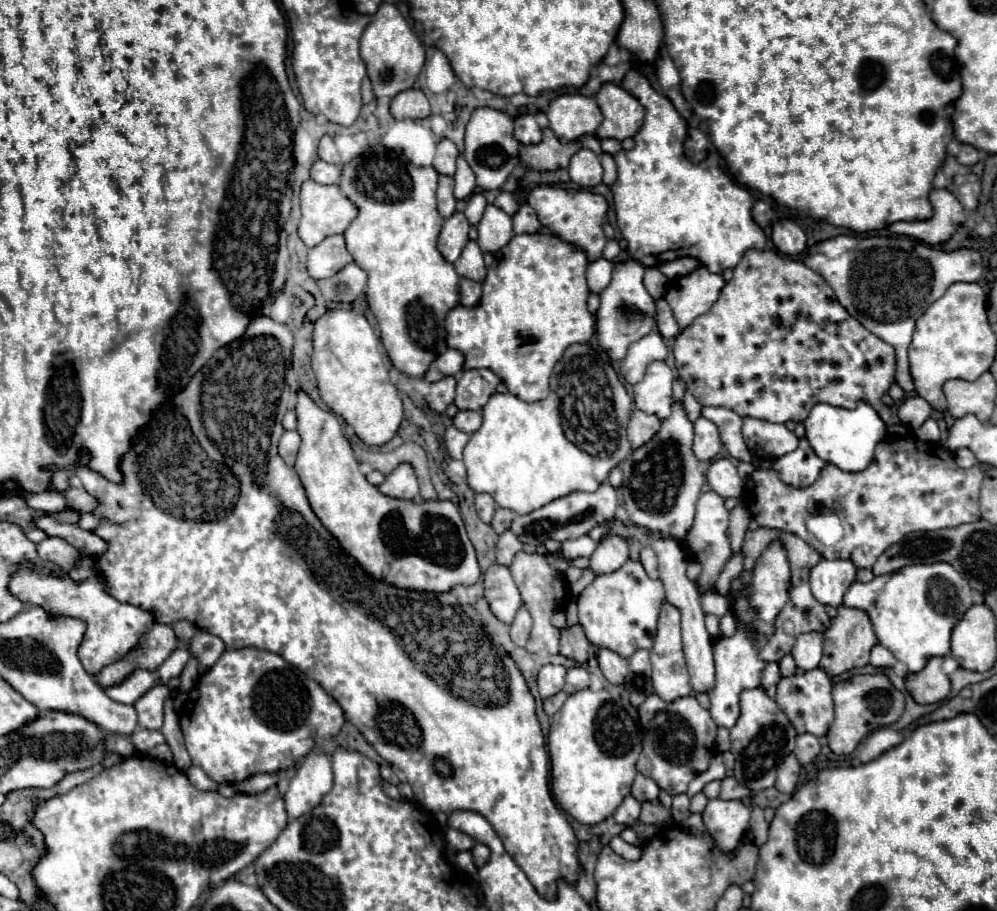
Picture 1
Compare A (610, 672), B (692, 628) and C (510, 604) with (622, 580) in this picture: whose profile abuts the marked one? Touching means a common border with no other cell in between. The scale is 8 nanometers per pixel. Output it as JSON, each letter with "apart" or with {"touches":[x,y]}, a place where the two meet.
{"A":{"touches":[613,651]},"B":{"touches":[663,588]},"C":"apart"}

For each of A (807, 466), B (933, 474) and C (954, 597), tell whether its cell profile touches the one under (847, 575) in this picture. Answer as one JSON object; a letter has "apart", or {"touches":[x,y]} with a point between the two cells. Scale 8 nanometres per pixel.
{"A":"apart","B":{"touches":[841,558]},"C":{"touches":[846,591]}}

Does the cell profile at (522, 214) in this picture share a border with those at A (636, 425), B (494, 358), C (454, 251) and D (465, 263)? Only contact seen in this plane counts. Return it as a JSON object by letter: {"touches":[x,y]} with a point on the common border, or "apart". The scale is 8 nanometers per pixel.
{"A":"apart","B":{"touches":[527,232]},"C":"apart","D":"apart"}

